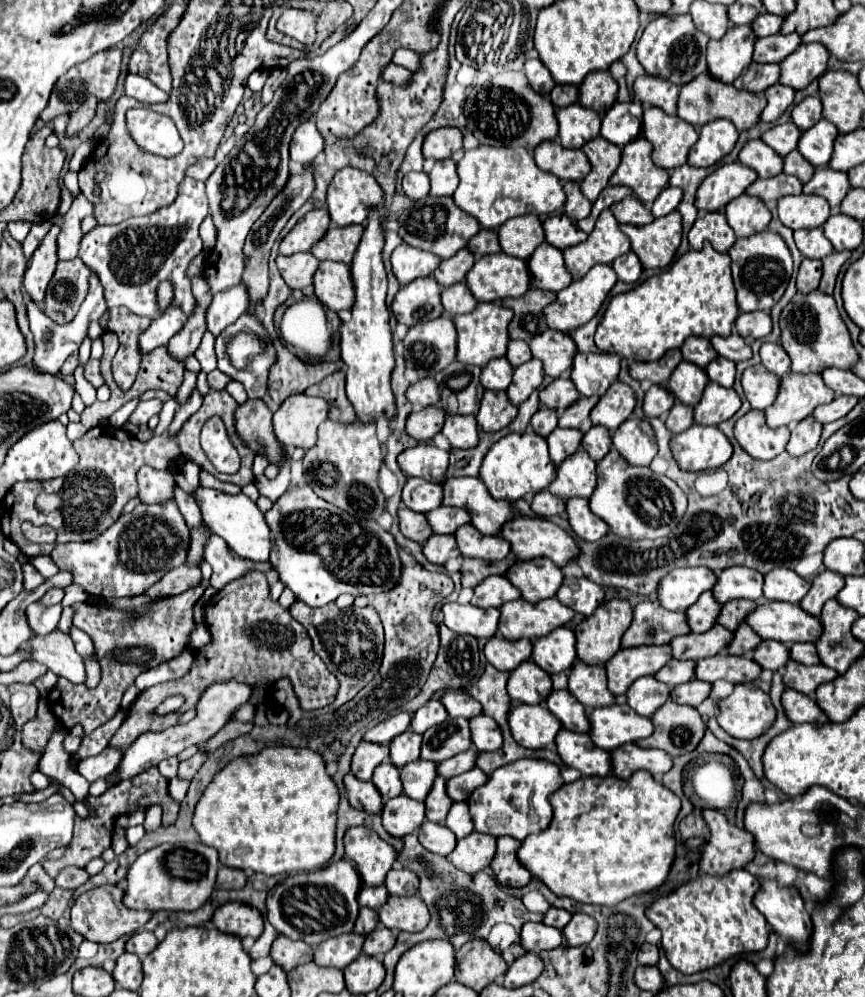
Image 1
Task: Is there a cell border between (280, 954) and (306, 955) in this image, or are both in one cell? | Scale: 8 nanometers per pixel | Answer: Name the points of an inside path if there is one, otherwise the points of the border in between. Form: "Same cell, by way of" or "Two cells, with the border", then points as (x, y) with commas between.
Same cell, by way of (279, 957)

